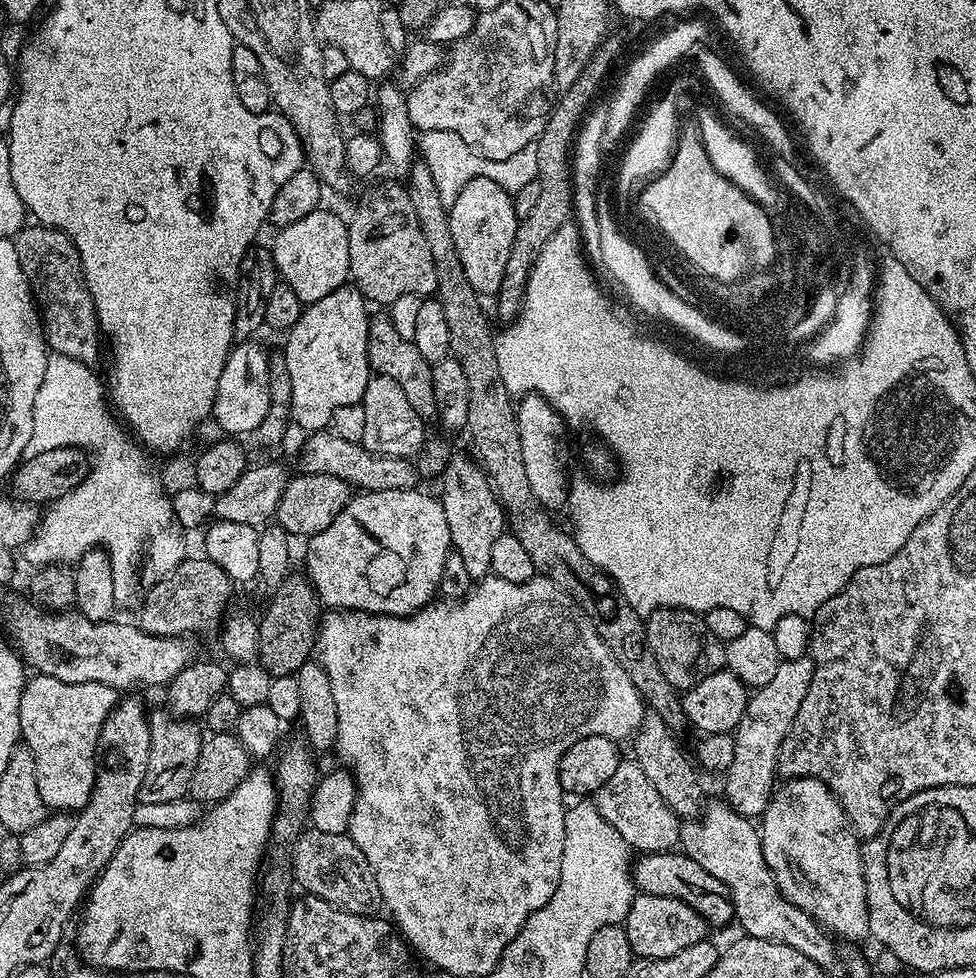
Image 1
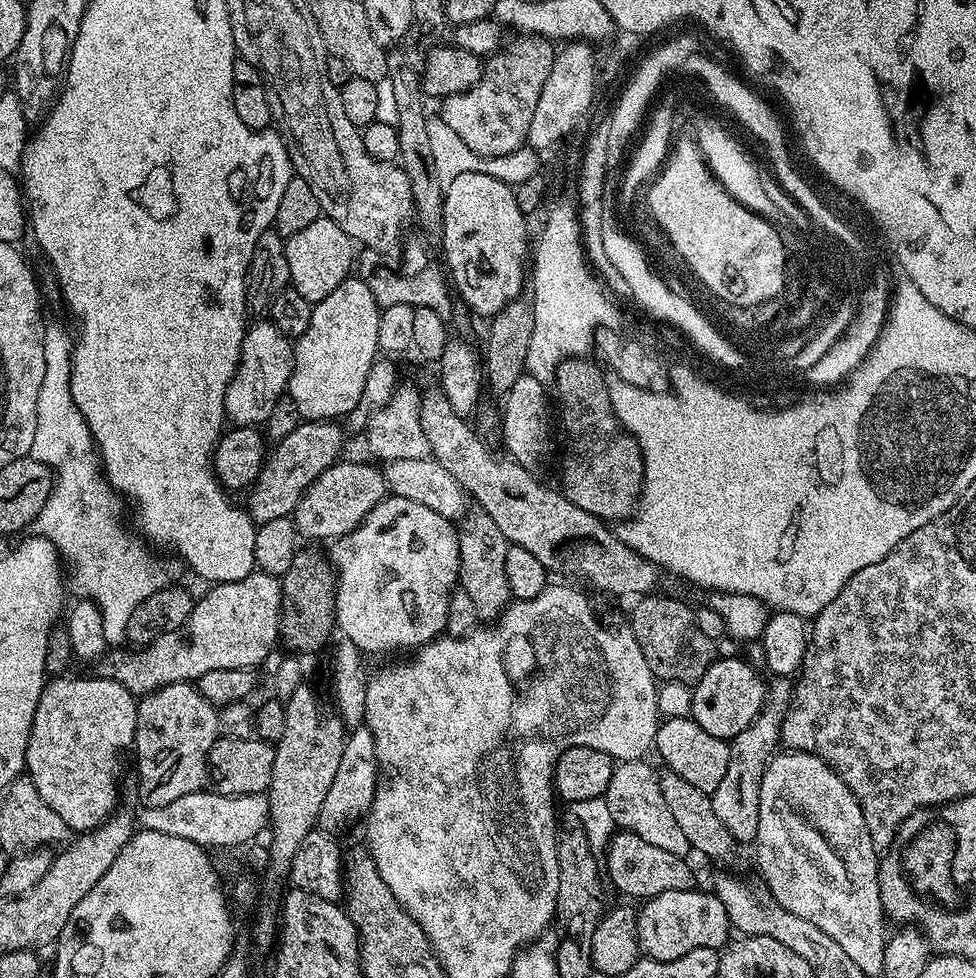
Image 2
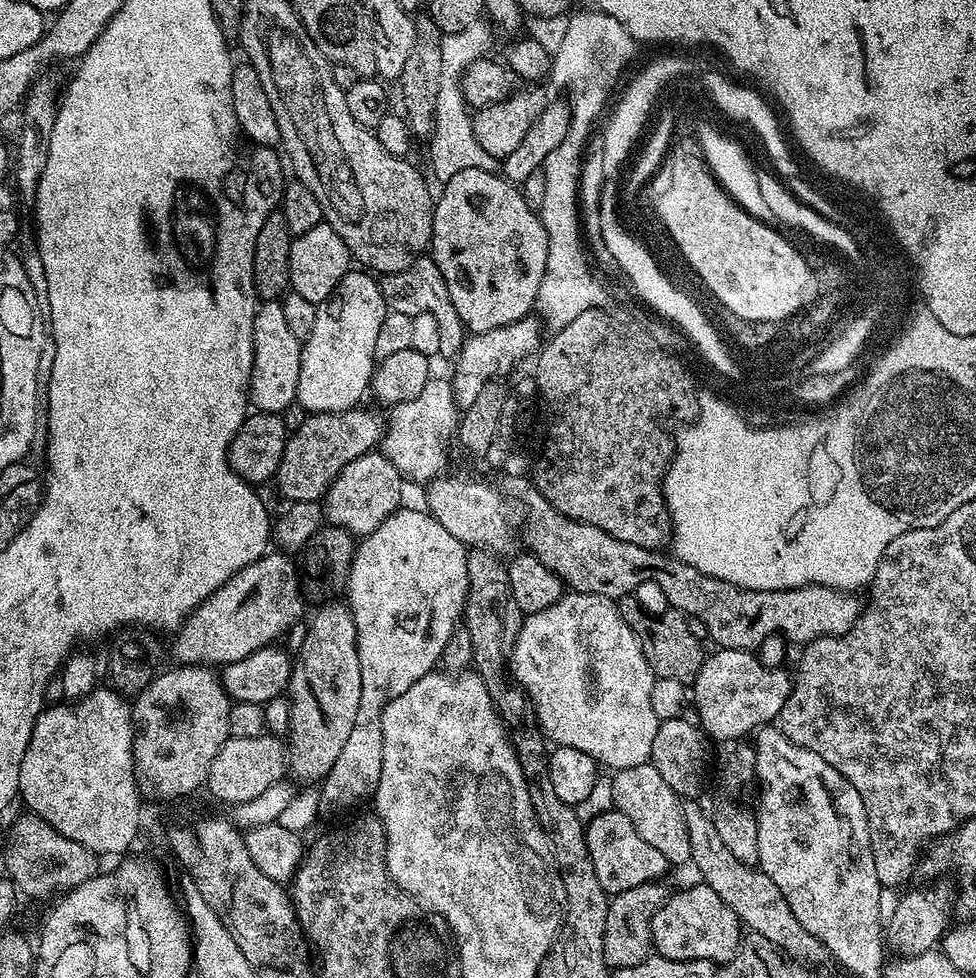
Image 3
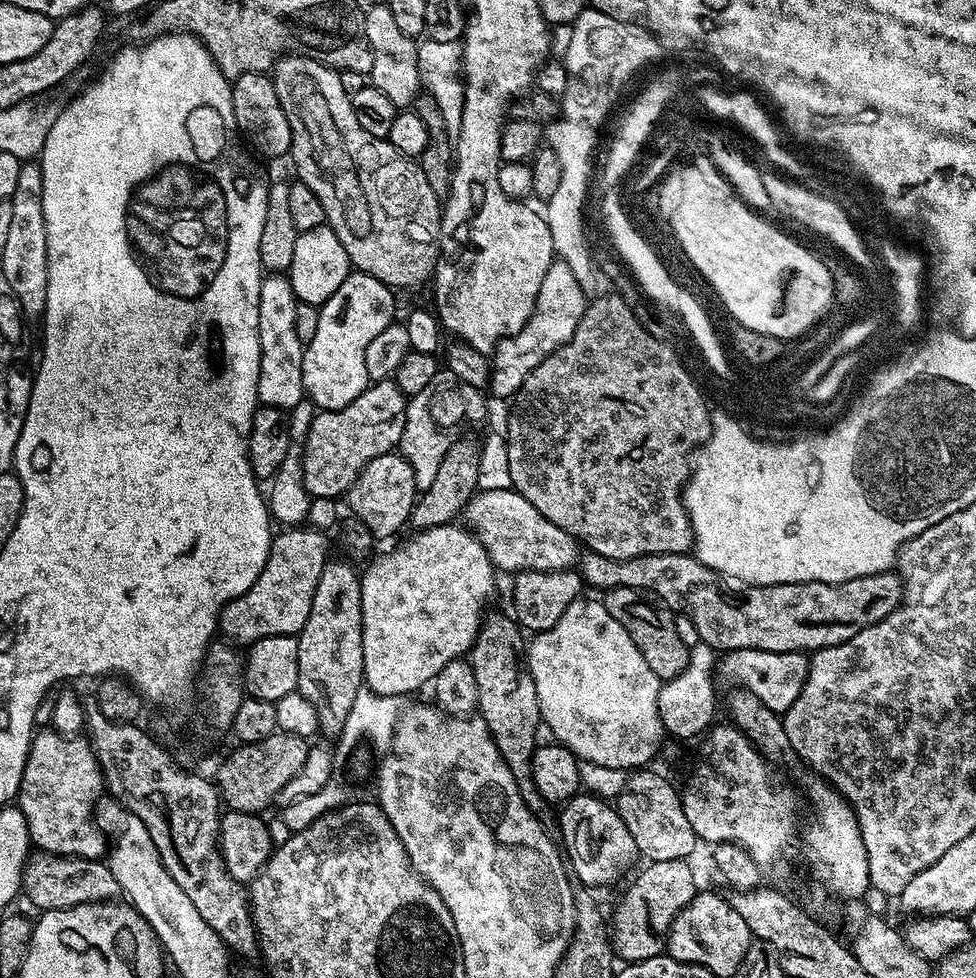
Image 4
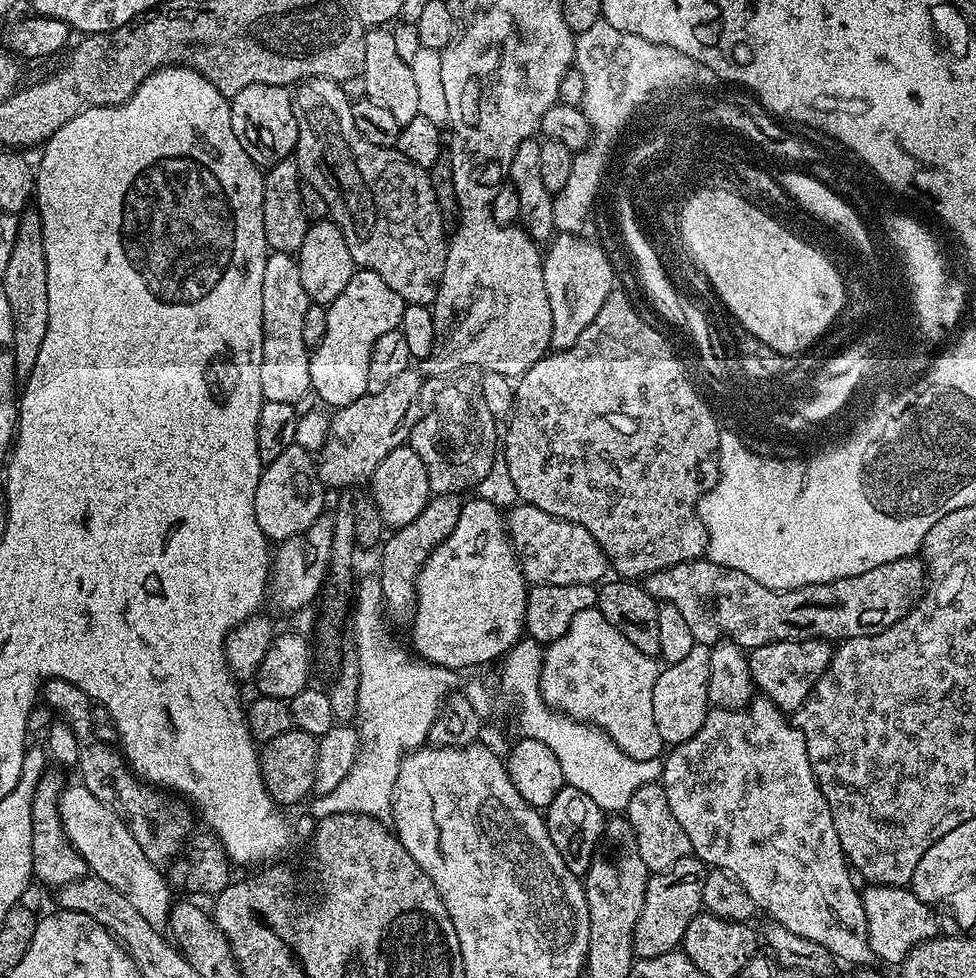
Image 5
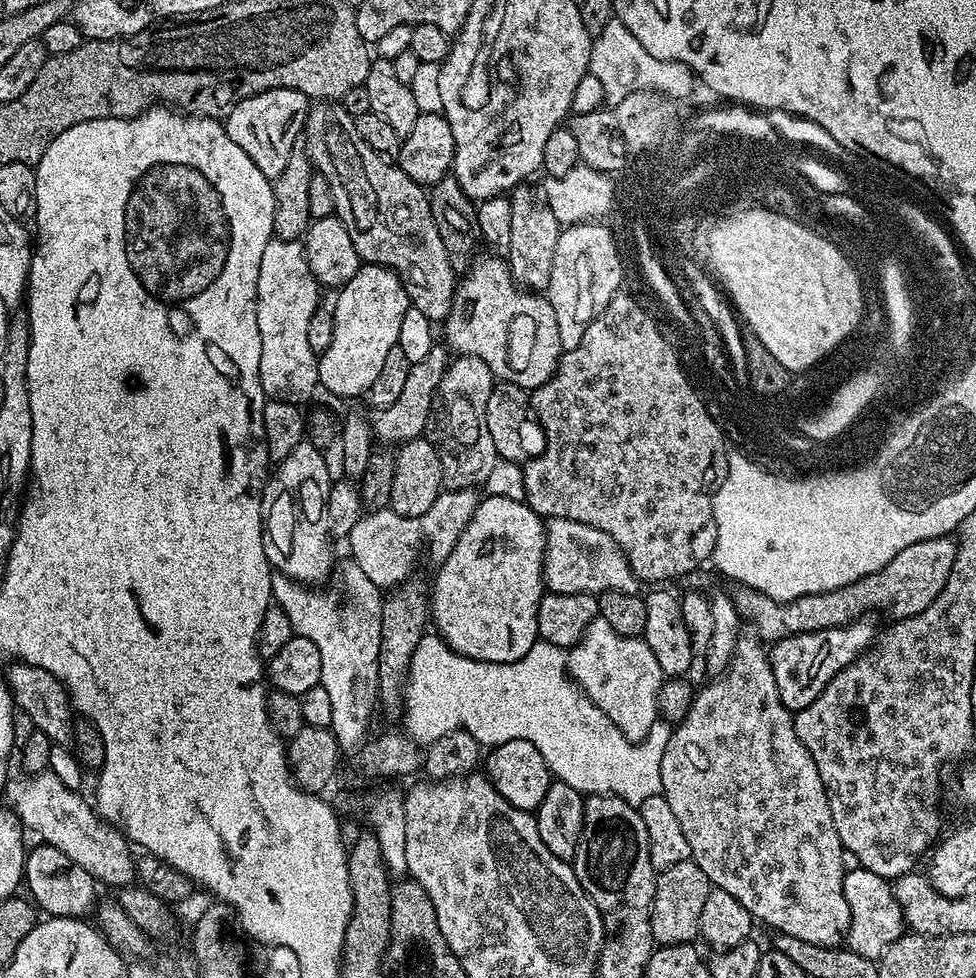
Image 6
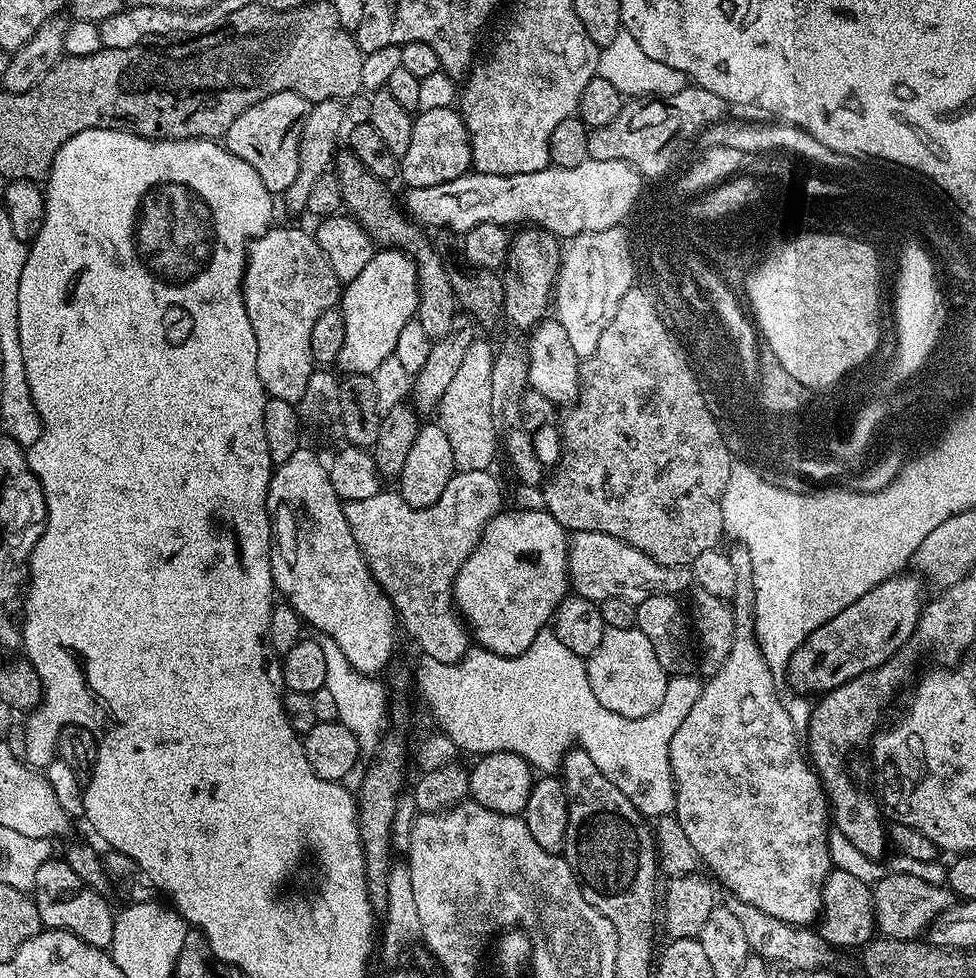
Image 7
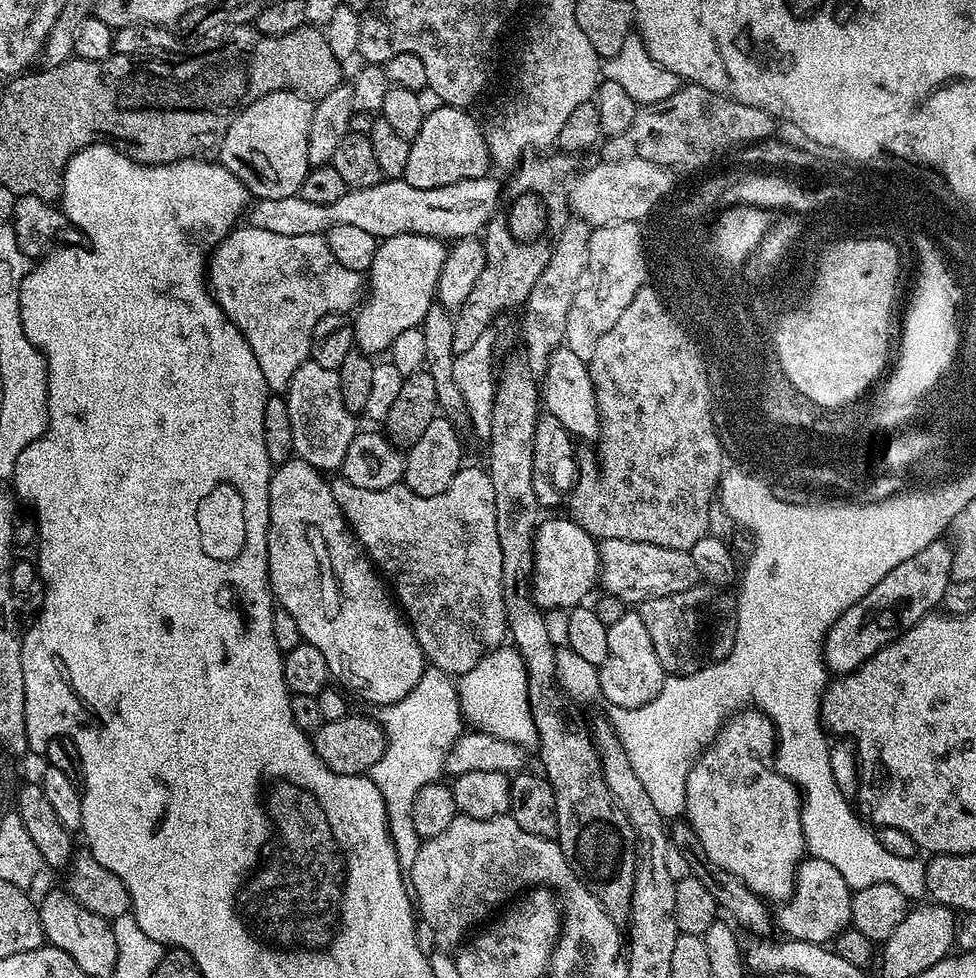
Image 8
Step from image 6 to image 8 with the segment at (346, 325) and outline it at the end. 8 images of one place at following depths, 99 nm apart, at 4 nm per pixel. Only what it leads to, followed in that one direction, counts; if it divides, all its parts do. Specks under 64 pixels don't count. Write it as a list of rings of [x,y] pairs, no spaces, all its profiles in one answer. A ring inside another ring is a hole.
[[[398,234],[397,236],[383,237],[377,243],[374,262],[367,270],[366,295],[354,316],[356,326],[355,347],[359,351],[369,354],[387,353],[391,349],[394,338],[398,338],[398,334],[403,334],[406,330],[423,325],[430,306],[436,300],[438,278],[442,274],[442,266],[447,257],[448,248],[445,241],[435,240],[433,236]]]

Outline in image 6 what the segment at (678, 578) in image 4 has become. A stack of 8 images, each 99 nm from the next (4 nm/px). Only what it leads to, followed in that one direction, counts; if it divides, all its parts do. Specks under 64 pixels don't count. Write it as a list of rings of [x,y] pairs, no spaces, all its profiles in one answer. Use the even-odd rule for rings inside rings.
[[[948,536],[914,542],[914,546],[906,546],[906,550],[900,551],[893,560],[886,562],[886,566],[882,566],[882,570],[878,570],[858,582],[852,582],[833,592],[812,594],[797,600],[781,602],[771,600],[757,588],[740,586],[735,589],[737,592],[734,592],[734,601],[740,612],[741,621],[747,627],[749,624],[752,627],[749,629],[764,642],[775,642],[787,636],[796,636],[799,632],[817,632],[827,628],[837,628],[843,624],[849,624],[867,617],[869,614],[876,614],[872,612],[885,612],[886,615],[892,616],[893,621],[905,620],[914,614],[922,614],[922,610],[926,610],[926,606],[930,606],[930,602],[934,602],[934,598],[938,598],[938,594],[942,594],[942,586],[946,586],[946,578],[950,578],[950,570],[954,566],[956,546],[957,541]]]

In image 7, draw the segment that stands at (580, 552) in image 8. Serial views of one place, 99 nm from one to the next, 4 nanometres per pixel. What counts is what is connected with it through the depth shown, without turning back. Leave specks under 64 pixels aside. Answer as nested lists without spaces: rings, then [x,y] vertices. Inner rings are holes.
[[[524,508],[521,512],[507,512],[501,510],[496,513],[495,518],[484,527],[482,538],[478,542],[476,549],[470,554],[470,558],[466,558],[466,562],[462,562],[462,566],[456,575],[456,581],[452,587],[452,599],[456,602],[456,610],[464,617],[464,622],[468,626],[471,639],[475,641],[481,648],[485,648],[487,652],[494,654],[502,654],[503,656],[517,656],[522,654],[530,646],[530,642],[534,642],[534,638],[538,638],[540,632],[545,631],[549,627],[550,621],[553,619],[555,610],[565,596],[570,592],[570,581],[568,578],[568,541],[569,533],[565,528],[556,521],[547,510],[536,508]]]

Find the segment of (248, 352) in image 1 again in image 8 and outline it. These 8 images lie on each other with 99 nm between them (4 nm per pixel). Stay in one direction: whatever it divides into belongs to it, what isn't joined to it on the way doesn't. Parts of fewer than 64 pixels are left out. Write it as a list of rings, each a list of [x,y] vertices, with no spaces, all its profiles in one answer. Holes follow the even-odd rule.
[[[237,226],[233,228],[225,236],[223,242],[213,248],[206,269],[206,283],[216,305],[228,315],[228,320],[231,324],[238,326],[238,330],[244,335],[246,342],[250,342],[250,350],[254,350],[254,354],[258,358],[258,366],[262,366],[262,378],[266,378],[269,389],[276,394],[283,393],[287,389],[288,383],[294,378],[294,374],[298,370],[298,366],[302,366],[310,359],[310,338],[314,334],[314,326],[318,326],[318,318],[322,318],[331,312],[351,313],[361,303],[362,297],[366,292],[365,277],[354,270],[346,270],[346,266],[342,266],[342,262],[338,262],[338,258],[334,258],[334,254],[330,254],[330,246],[324,236],[274,234],[271,230],[258,230],[251,226]]]

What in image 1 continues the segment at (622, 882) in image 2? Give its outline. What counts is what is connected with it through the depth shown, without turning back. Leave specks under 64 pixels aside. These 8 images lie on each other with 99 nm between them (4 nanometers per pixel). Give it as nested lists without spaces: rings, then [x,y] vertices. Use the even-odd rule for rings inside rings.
[[[683,851],[650,852],[641,855],[631,865],[631,870],[632,883],[640,892],[678,898],[682,902],[686,902],[686,906],[695,910],[709,926],[733,923],[734,913],[728,887],[722,882],[718,882],[718,878],[714,878],[714,874],[710,874],[710,870],[702,870],[702,866],[698,866],[698,862],[694,862],[694,858],[685,856]]]

